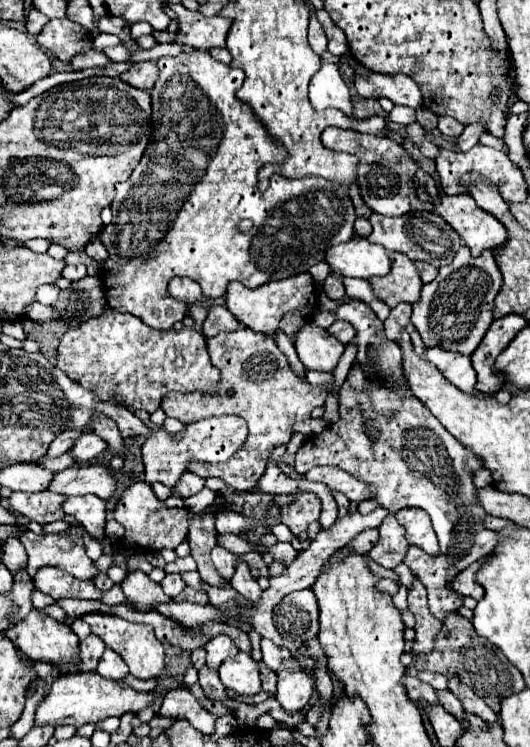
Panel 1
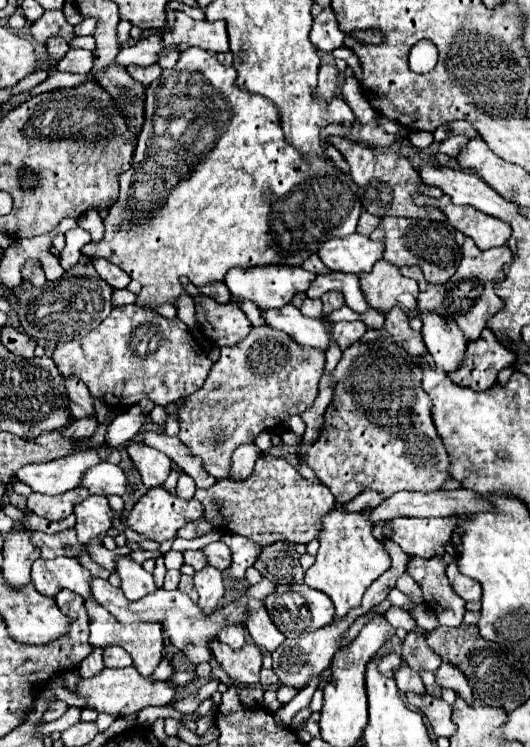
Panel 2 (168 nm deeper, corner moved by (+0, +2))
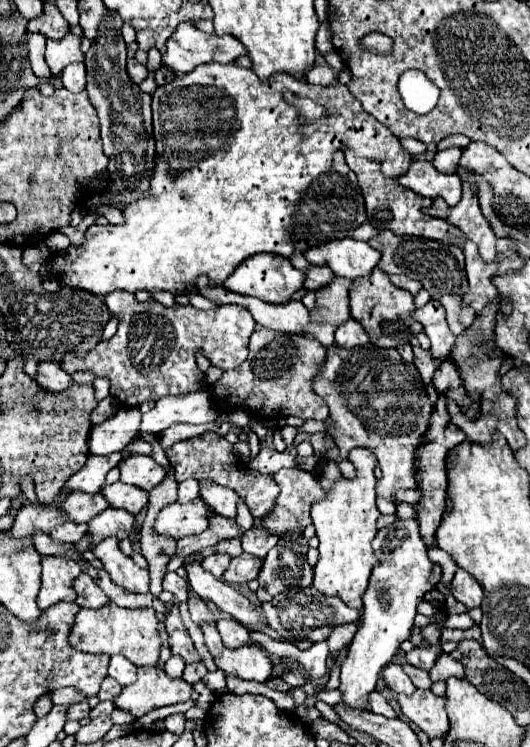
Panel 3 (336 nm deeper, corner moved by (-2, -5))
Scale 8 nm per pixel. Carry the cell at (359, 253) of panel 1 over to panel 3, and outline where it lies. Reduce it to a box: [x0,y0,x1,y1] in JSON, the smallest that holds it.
[304,237,380,279]

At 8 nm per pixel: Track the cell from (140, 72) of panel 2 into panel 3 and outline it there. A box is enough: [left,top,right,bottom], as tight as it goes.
[128,59,148,85]

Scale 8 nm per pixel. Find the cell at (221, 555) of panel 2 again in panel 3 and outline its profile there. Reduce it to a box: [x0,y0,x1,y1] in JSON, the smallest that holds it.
[224,553,262,583]

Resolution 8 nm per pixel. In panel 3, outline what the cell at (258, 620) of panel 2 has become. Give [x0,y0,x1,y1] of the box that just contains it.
[184,559,262,625]

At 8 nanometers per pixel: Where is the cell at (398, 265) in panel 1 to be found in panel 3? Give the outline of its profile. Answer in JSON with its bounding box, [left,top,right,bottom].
[350,267,416,347]

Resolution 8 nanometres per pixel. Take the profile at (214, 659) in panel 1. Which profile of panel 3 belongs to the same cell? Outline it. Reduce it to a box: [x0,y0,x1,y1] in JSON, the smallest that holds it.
[218,619,250,649]

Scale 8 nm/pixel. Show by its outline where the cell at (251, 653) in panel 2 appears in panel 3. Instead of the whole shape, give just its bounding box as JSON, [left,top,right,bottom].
[202,625,272,683]

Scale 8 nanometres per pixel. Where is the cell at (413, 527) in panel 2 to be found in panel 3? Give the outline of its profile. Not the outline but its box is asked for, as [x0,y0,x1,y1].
[340,519,442,711]

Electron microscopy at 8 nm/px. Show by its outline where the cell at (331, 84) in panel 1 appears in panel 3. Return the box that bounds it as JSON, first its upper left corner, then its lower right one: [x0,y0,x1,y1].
[304,65,336,85]

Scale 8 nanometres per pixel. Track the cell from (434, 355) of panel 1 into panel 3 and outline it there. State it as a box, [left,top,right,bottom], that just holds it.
[412,299,456,363]

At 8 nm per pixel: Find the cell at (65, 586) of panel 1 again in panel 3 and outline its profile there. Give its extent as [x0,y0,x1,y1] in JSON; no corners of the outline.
[38,557,82,611]

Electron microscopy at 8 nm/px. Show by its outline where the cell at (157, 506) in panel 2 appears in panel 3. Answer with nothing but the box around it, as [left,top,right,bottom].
[156,499,208,539]

